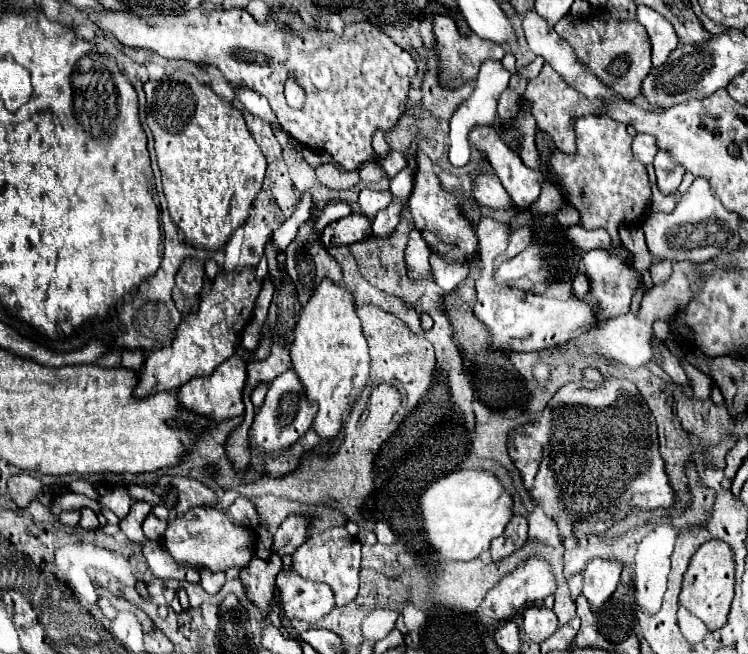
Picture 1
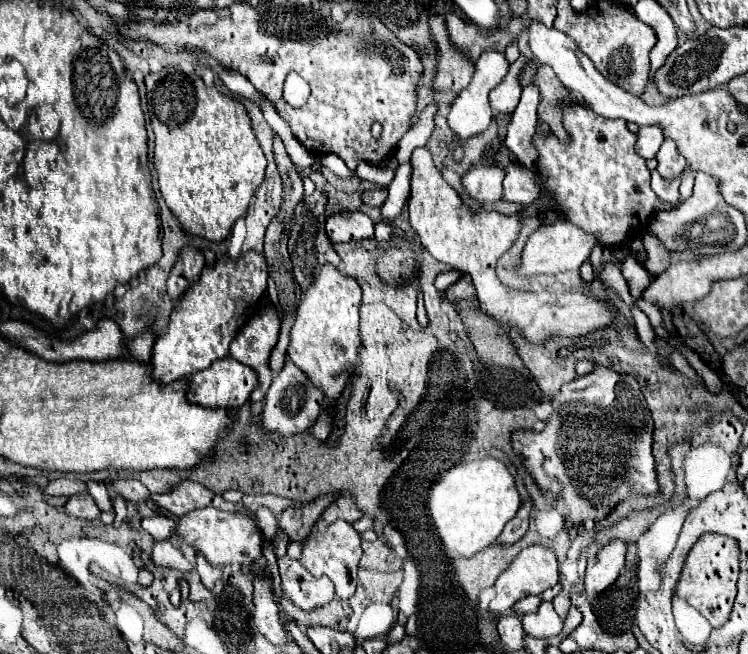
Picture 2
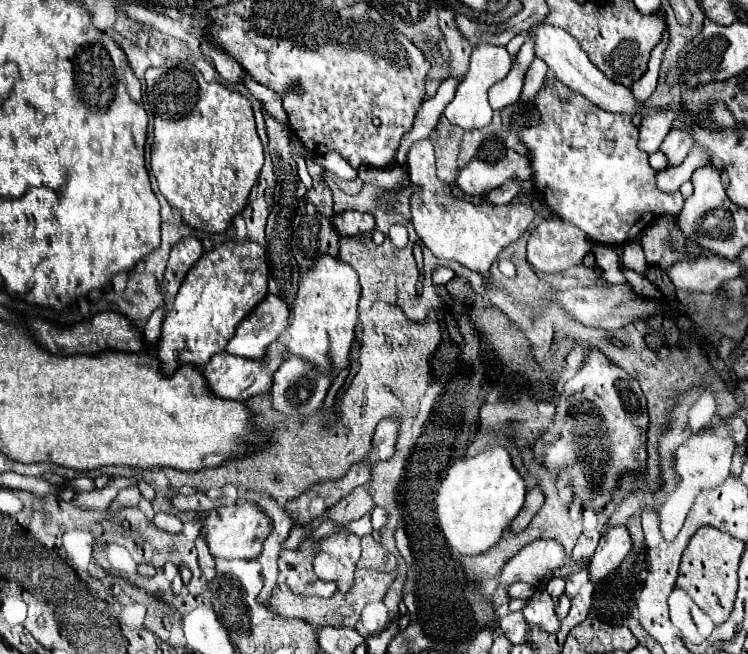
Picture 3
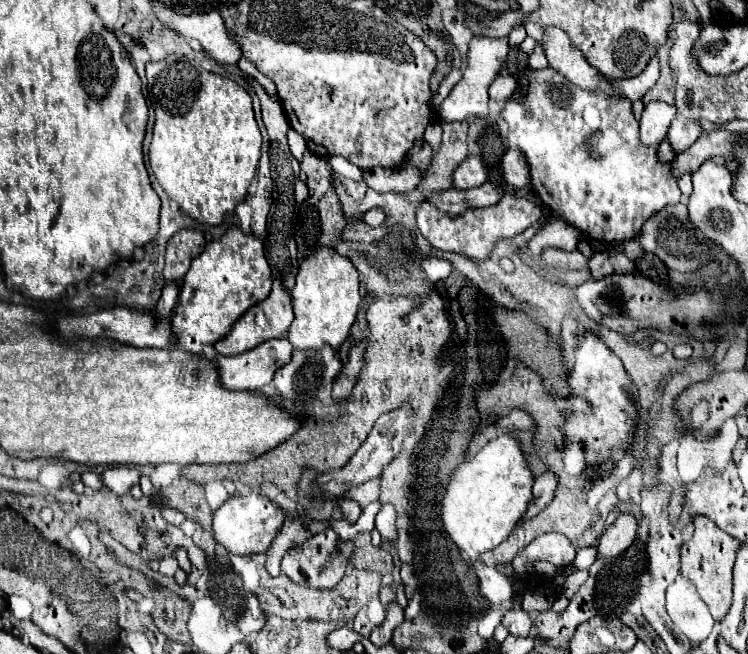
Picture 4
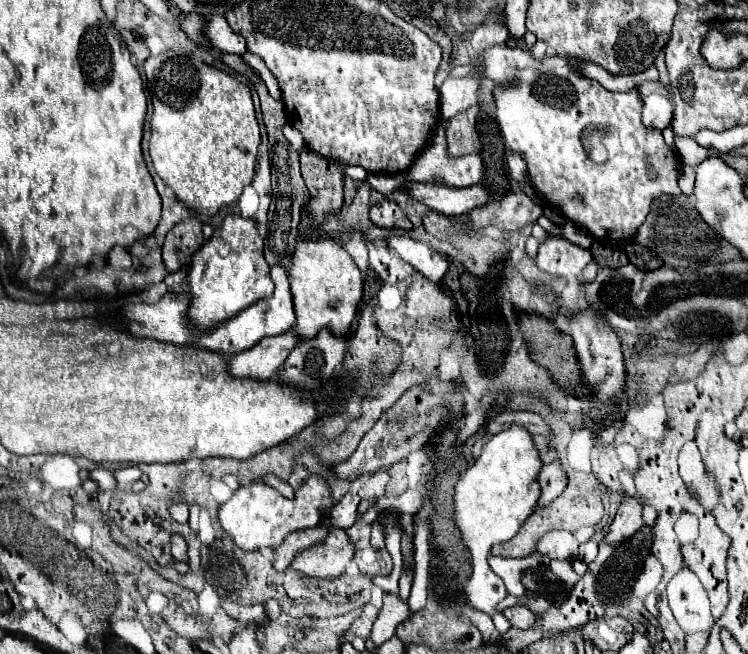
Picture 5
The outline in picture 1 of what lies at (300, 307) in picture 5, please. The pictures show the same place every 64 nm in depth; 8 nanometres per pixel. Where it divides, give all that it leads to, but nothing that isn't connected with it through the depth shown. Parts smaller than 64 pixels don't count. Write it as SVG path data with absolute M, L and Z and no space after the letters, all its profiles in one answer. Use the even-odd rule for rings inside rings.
M324 278L318 284L296 322L290 358L292 368L300 380L304 380L308 396L318 402L318 414L312 424L314 430L322 440L334 438L342 428L344 412L352 408L356 396L360 396L368 382L368 344L356 316L354 296L346 286L336 284L330 278Z

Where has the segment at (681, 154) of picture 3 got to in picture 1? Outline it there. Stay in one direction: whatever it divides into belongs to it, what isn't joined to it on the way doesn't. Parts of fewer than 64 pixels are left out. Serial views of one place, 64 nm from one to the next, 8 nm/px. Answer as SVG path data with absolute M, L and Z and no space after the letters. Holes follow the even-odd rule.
M658 150L656 158L654 158L654 168L656 168L658 188L664 194L670 194L670 192L676 194L678 186L682 182L682 176L684 176L684 168L672 160L668 150Z

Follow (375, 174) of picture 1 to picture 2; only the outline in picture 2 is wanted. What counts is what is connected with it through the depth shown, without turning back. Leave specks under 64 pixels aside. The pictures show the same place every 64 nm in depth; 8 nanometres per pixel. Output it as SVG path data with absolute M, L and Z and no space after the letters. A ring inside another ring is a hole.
M360 162L358 168L356 168L356 176L360 180L368 180L368 182L374 182L382 188L388 188L390 182L394 180L394 174L396 170L388 168L386 164L368 164L368 162Z

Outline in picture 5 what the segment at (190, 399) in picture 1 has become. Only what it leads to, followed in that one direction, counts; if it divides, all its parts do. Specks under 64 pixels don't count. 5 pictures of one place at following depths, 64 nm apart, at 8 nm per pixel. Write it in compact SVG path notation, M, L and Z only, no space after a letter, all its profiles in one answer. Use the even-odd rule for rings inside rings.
M288 330L278 336L270 336L260 340L254 348L244 350L230 358L230 372L236 378L256 378L256 380L268 380L274 376L274 372L284 364L288 358L288 352L300 342L300 338Z

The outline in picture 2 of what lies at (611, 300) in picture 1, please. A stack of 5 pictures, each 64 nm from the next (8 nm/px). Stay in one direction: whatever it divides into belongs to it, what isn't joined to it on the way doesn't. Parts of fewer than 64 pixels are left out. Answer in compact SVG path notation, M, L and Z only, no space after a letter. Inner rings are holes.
M600 244L592 250L592 254L590 254L590 262L592 262L592 266L594 266L594 274L596 274L596 278L598 278L598 272L600 272L600 264L602 264L602 262L616 262L616 264L620 264L620 262L616 260L616 256L614 256L610 250L602 248Z

